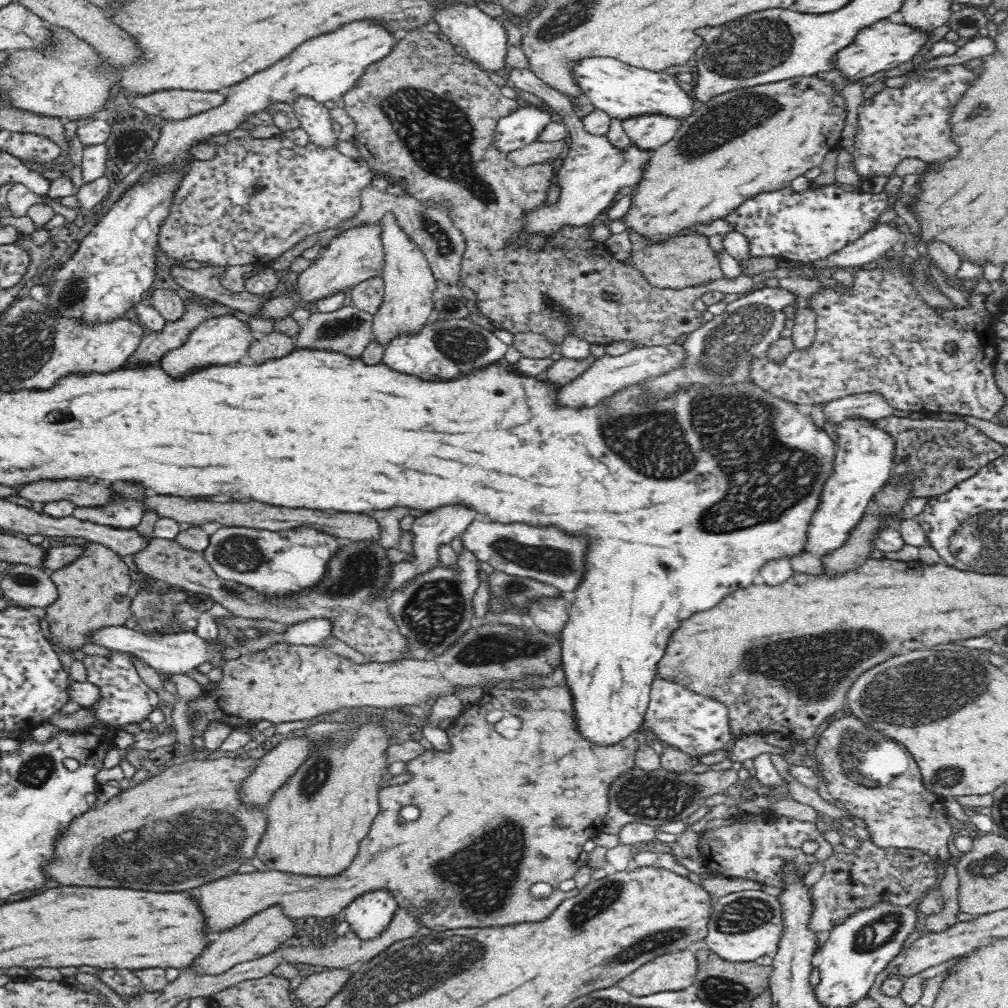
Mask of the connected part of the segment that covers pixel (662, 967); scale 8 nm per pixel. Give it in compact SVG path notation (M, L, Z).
M688 949L664 954L620 980L620 986L634 997L692 986L697 976L695 954Z

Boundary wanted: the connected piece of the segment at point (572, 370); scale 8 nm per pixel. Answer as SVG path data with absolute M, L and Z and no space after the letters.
M594 348L581 359L563 356L554 362L542 377L547 382L558 383L560 386L566 385L584 374L596 362L600 354L602 354L601 350Z

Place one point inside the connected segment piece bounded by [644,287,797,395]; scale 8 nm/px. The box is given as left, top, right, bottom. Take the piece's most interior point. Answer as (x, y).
(719, 351)

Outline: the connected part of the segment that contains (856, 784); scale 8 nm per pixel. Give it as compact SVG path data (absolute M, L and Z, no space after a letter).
M851 715L829 724L815 748L820 774L824 778L828 792L844 804L850 814L864 820L866 827L863 834L876 846L917 850L922 852L922 855L932 858L934 864L944 865L950 860L948 844L956 824L949 817L943 799L922 788L920 771L916 764L912 764L912 756L908 760L908 756L904 756L904 752L900 752L896 744L888 744L888 740L880 740L876 736L880 734L870 732L870 729Z

